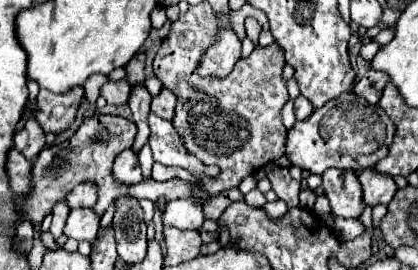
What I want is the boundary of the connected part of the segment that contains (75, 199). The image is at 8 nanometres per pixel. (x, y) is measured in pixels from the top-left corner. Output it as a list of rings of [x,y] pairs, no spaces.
[[[91,183],[77,185],[69,195],[67,195],[67,205],[69,209],[83,209],[83,207],[93,207],[97,203],[97,189]]]

